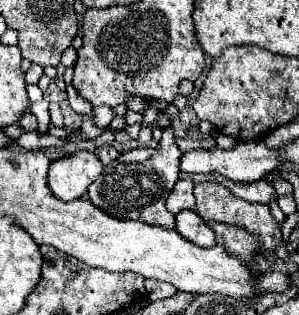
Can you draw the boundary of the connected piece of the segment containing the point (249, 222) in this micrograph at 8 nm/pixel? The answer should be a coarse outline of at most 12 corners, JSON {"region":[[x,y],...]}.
{"region":[[196,183],[202,219],[244,227],[276,249],[282,227],[264,203],[220,183]]}

